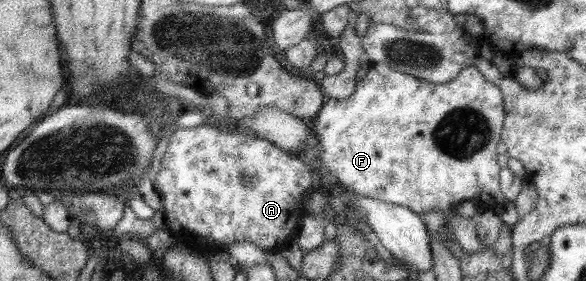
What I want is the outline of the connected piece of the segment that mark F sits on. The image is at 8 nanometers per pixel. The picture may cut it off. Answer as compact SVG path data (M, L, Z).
M373 63L368 67L367 74L357 79L356 86L348 98L344 100L326 98L326 100L323 101L319 114L312 120L314 124L314 134L312 137L320 152L315 163L320 164L320 170L322 170L322 172L328 172L330 176L334 176L334 178L336 178L336 185L348 191L348 193L358 197L368 197L380 202L407 207L408 210L418 216L424 214L424 212L430 212L430 210L433 209L446 212L448 209L454 209L454 207L466 201L473 202L477 210L492 211L499 216L506 205L509 204L508 201L504 200L502 194L500 194L500 190L498 190L500 167L496 163L497 153L495 151L496 144L501 142L500 131L503 127L502 123L504 118L502 101L500 89L496 85L488 83L474 65L464 67L448 82L429 83L420 80L418 77L414 78L409 74L396 72L388 68L385 64Z

